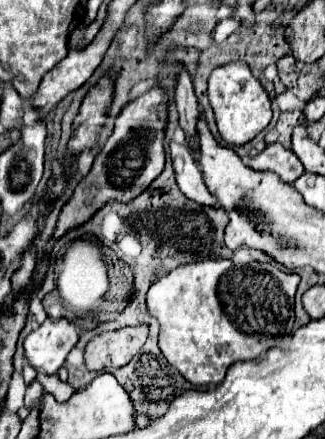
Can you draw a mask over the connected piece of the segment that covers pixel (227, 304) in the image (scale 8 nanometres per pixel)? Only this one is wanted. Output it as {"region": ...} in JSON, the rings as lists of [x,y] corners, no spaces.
{"region":[[[200,260],[174,268],[158,282],[154,282],[146,294],[148,314],[154,316],[160,324],[158,346],[164,358],[192,386],[220,384],[230,364],[258,358],[292,332],[294,296],[298,282],[300,278],[296,274],[284,272],[278,266],[266,262],[240,266],[232,260]]]}

